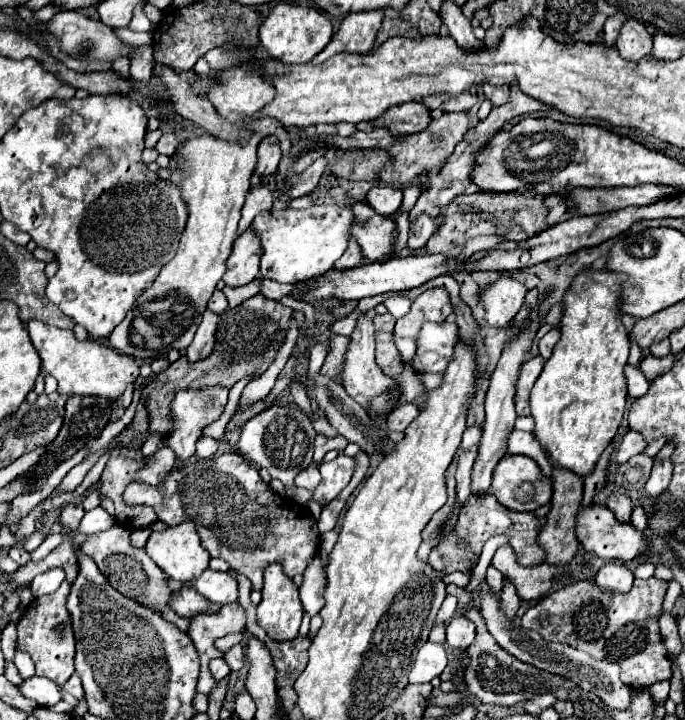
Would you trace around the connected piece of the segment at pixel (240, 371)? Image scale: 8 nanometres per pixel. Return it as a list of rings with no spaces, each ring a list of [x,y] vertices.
[[[256,294],[234,310],[226,310],[218,324],[218,344],[210,358],[200,362],[188,362],[180,358],[170,368],[150,380],[142,396],[146,396],[146,408],[150,414],[150,432],[170,434],[170,402],[178,390],[202,388],[202,386],[234,386],[248,374],[264,374],[274,360],[274,354],[284,344],[286,328],[292,318],[292,310]]]

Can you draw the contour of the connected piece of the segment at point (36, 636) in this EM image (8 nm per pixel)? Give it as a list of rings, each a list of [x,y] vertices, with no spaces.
[[[62,582],[62,586],[48,594],[30,602],[24,616],[18,622],[18,640],[16,650],[28,652],[36,664],[38,676],[46,676],[58,684],[64,684],[74,674],[74,630],[72,618],[66,608],[66,598],[70,594],[70,584]]]

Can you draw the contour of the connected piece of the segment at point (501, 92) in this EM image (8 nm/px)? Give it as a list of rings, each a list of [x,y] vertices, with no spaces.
[[[482,84],[482,90],[484,90],[486,98],[488,98],[494,106],[502,106],[502,104],[506,104],[506,102],[508,102],[508,94],[510,94],[508,84],[502,84],[502,86]]]

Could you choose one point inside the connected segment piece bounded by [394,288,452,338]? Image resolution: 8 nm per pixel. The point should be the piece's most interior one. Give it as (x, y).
(433, 305)

